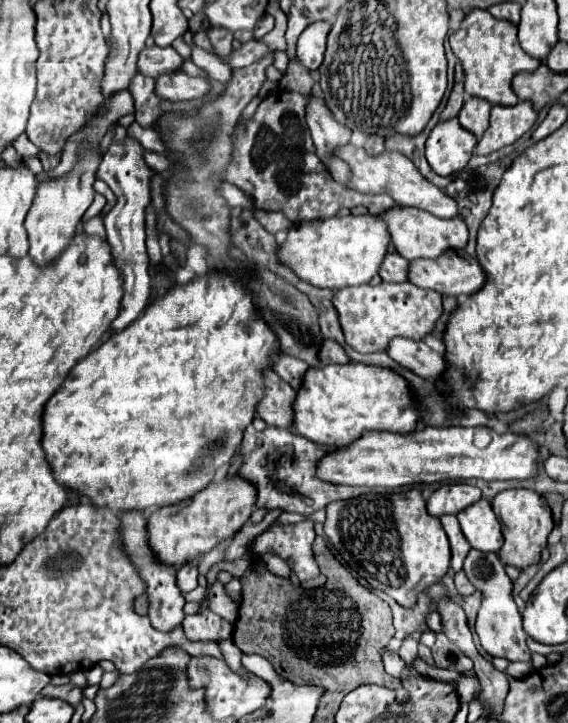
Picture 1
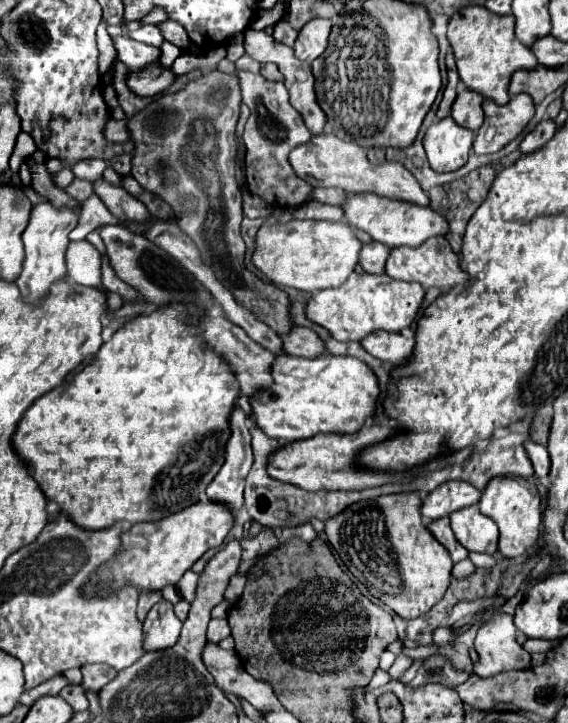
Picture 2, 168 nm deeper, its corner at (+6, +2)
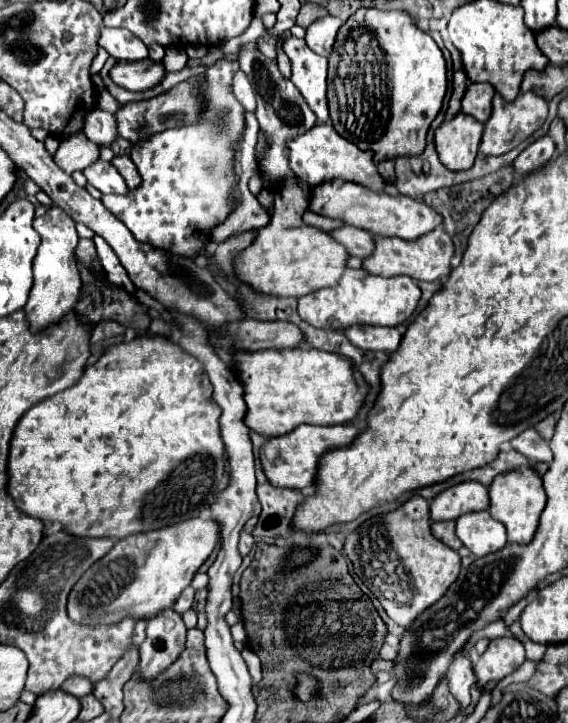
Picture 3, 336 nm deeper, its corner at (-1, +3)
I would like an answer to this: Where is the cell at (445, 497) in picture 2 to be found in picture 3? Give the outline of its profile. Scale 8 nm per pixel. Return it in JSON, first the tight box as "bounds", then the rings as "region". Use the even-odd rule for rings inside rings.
{"bounds":[430,482,490,520],"region":[[[462,482],[440,492],[430,500],[430,518],[434,520],[456,520],[466,512],[488,510],[490,498],[488,488],[480,482]]]}

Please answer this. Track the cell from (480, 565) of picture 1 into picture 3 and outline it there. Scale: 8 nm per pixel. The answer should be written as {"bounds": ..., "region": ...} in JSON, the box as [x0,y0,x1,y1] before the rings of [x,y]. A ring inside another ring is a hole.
{"bounds":[474,638,524,690],"region":[[[496,638],[490,642],[488,650],[474,664],[474,674],[478,688],[484,690],[488,682],[500,682],[504,676],[512,674],[524,662],[524,646],[514,638]]]}

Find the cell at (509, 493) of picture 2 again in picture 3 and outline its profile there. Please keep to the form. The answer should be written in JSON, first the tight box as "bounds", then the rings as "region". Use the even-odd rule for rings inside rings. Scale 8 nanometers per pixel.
{"bounds":[490,466,546,542],"region":[[[520,466],[512,472],[498,474],[490,486],[490,508],[494,520],[502,522],[508,530],[510,542],[530,542],[540,522],[540,514],[546,506],[546,492],[542,486],[542,478],[530,466]]]}

